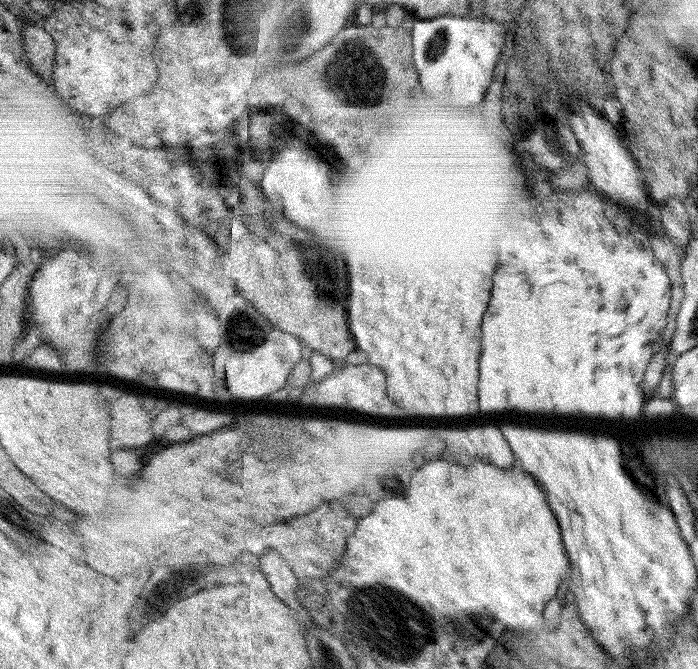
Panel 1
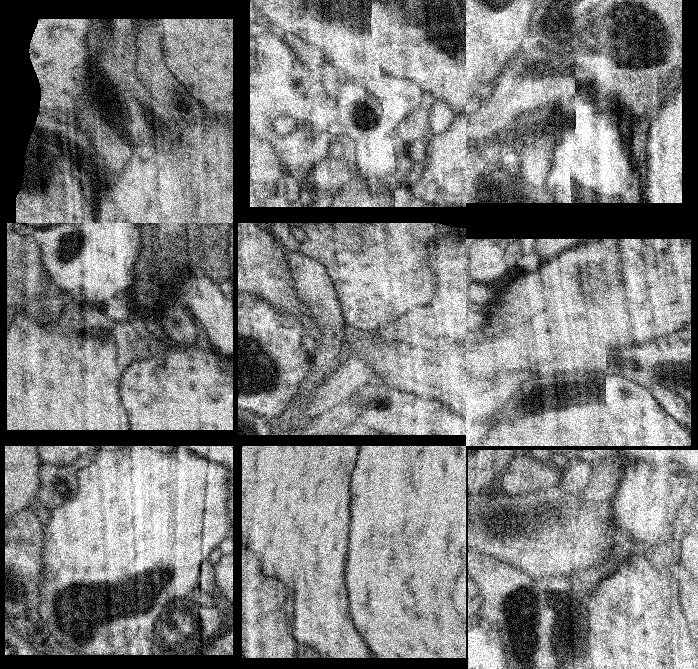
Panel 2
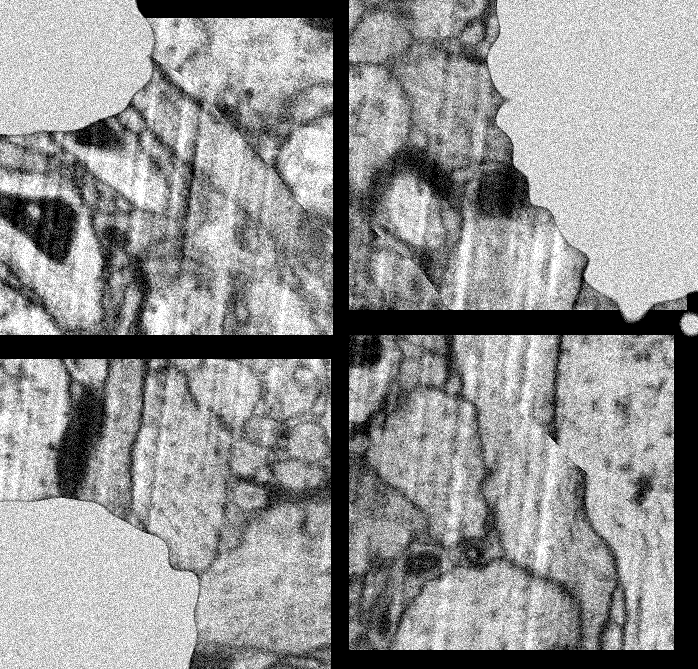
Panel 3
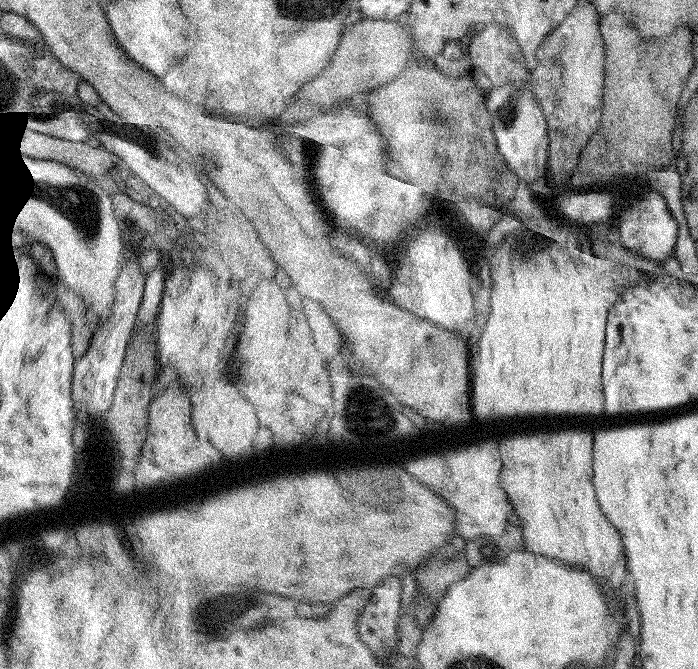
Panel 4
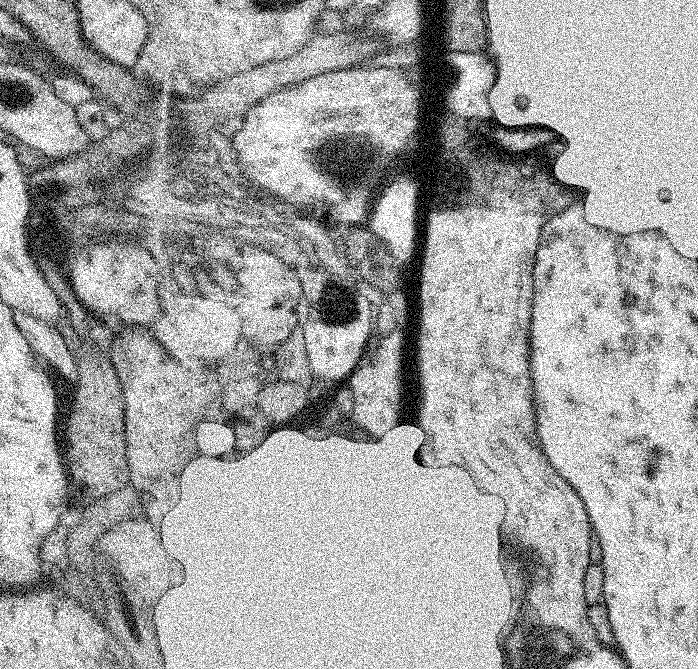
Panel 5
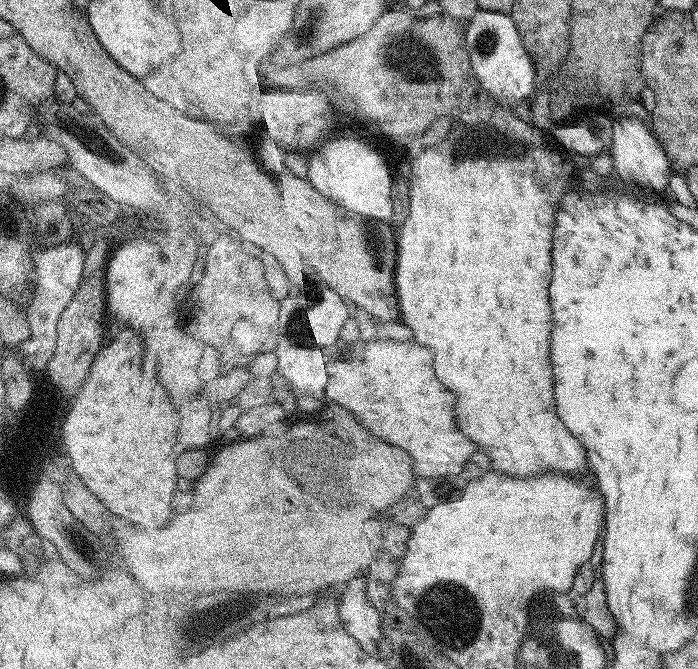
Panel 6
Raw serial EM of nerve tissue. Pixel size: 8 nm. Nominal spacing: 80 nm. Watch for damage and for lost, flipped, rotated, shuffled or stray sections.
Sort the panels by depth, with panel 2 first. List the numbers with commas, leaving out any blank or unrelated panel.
2, 1, 6, 4, 3, 5

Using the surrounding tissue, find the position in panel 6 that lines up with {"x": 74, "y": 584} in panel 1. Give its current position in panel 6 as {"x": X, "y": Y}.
{"x": 121, "y": 590}

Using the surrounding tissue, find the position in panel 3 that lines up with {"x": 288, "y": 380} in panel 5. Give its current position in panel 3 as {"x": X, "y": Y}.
{"x": 299, "y": 460}

